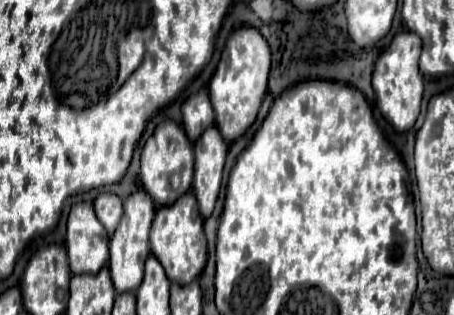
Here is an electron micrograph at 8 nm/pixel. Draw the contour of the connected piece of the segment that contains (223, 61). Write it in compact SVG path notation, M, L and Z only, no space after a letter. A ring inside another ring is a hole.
M240 28L226 40L218 68L210 80L208 94L216 114L216 126L226 142L238 140L256 120L270 72L270 46L254 28Z

